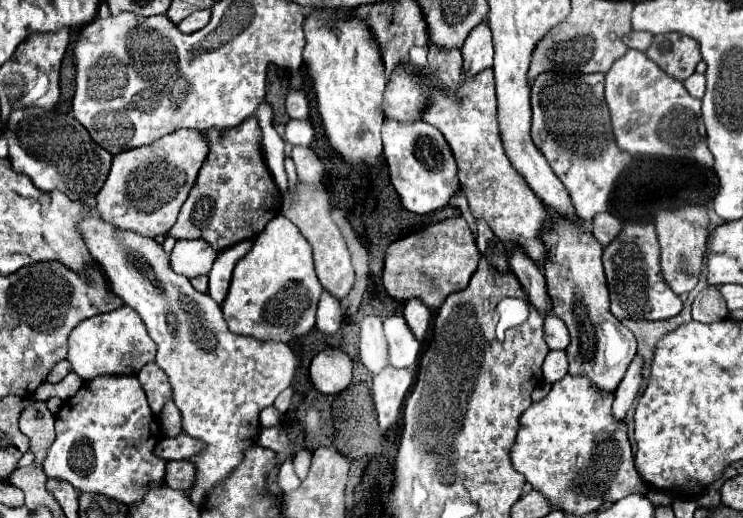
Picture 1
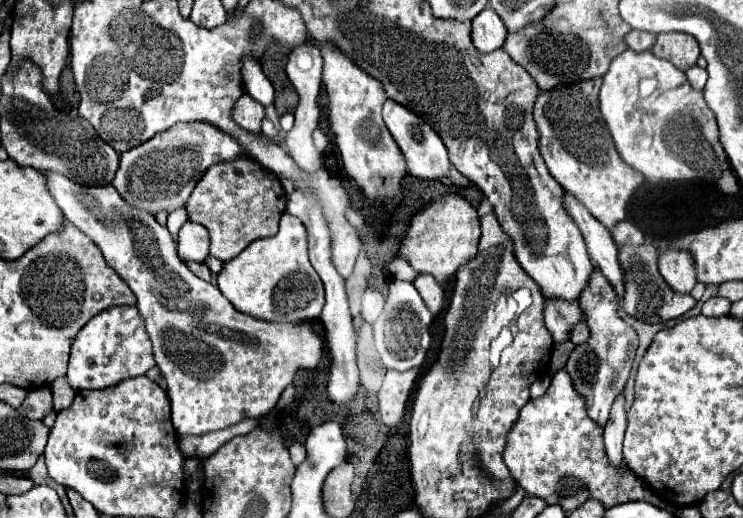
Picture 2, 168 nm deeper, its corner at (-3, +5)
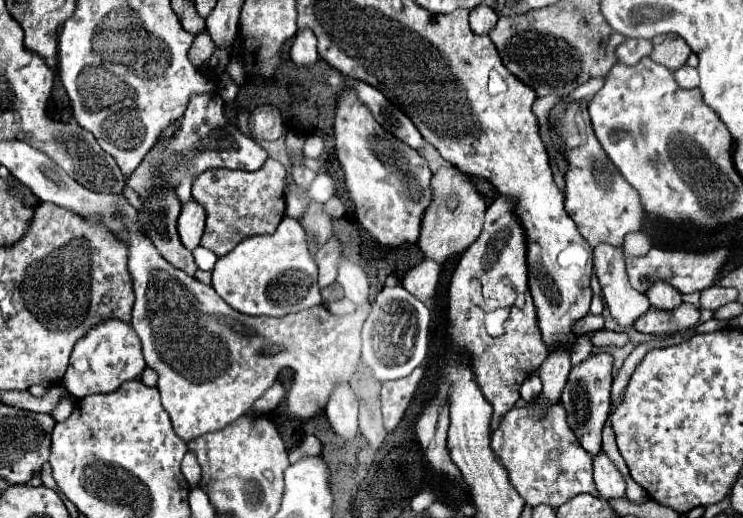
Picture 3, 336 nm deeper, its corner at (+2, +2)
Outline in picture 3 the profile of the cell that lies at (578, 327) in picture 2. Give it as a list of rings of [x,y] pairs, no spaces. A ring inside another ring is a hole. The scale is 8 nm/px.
[[[598,330],[590,334],[594,346],[626,346],[628,334],[624,332],[610,332],[610,330]]]

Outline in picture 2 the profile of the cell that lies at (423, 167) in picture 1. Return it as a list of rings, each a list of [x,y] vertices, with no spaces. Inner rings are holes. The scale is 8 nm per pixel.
[[[389,99],[383,107],[383,119],[385,119],[385,125],[387,125],[389,133],[393,135],[395,143],[399,145],[399,149],[405,157],[409,175],[413,175],[417,179],[423,179],[423,181],[443,181],[447,177],[449,167],[451,167],[451,161],[447,157],[447,147],[443,145],[441,137],[421,117],[417,117],[407,107]]]

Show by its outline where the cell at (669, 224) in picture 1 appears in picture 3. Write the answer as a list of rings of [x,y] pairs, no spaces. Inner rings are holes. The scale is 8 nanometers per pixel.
[[[656,282],[648,292],[646,292],[650,306],[658,308],[658,310],[674,310],[682,304],[682,296],[678,294],[678,290],[674,290],[672,286],[666,286],[666,282]]]

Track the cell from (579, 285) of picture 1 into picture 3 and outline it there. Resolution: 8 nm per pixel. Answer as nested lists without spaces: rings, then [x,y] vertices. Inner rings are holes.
[[[596,354],[574,366],[562,394],[566,420],[578,438],[578,444],[594,458],[602,450],[602,428],[610,412],[610,386],[612,386],[612,356]]]

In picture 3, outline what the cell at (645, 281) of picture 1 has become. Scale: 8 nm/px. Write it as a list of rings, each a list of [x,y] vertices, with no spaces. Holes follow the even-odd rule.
[[[682,304],[678,310],[662,312],[662,310],[648,310],[634,328],[644,334],[674,334],[688,328],[694,328],[700,320],[700,310],[692,304]]]

